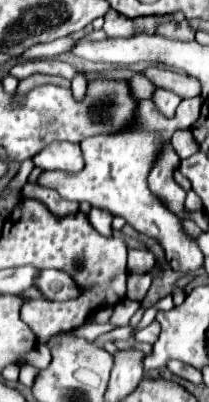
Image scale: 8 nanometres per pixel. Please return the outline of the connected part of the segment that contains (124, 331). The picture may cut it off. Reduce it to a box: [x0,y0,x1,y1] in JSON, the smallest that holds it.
[95,326,133,346]

